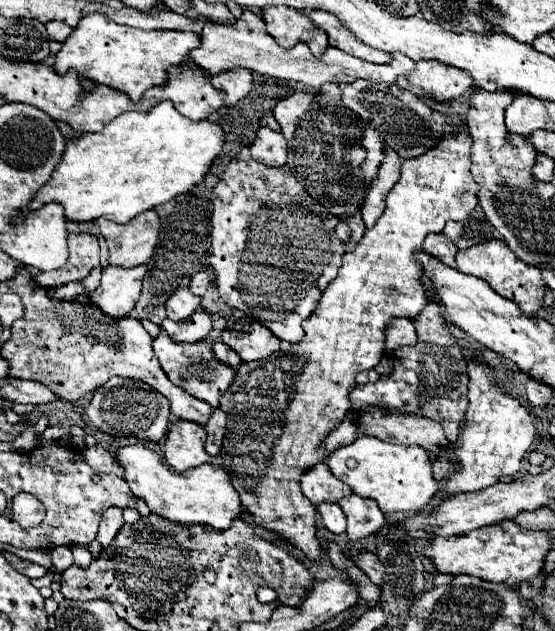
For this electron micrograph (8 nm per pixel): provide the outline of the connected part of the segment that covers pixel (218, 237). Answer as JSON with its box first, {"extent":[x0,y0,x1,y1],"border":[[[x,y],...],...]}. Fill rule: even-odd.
{"extent":[209,147,347,343],"border":[[[243,147],[221,173],[219,183],[211,193],[213,215],[211,215],[211,253],[209,267],[215,275],[219,297],[229,307],[241,311],[253,311],[255,319],[261,321],[275,337],[299,343],[303,339],[301,323],[311,317],[323,289],[337,277],[341,267],[341,255],[347,253],[347,245],[335,237],[335,225],[339,223],[329,209],[323,207],[323,197],[307,193],[295,173],[283,167],[267,167],[253,161],[247,147]]]}

